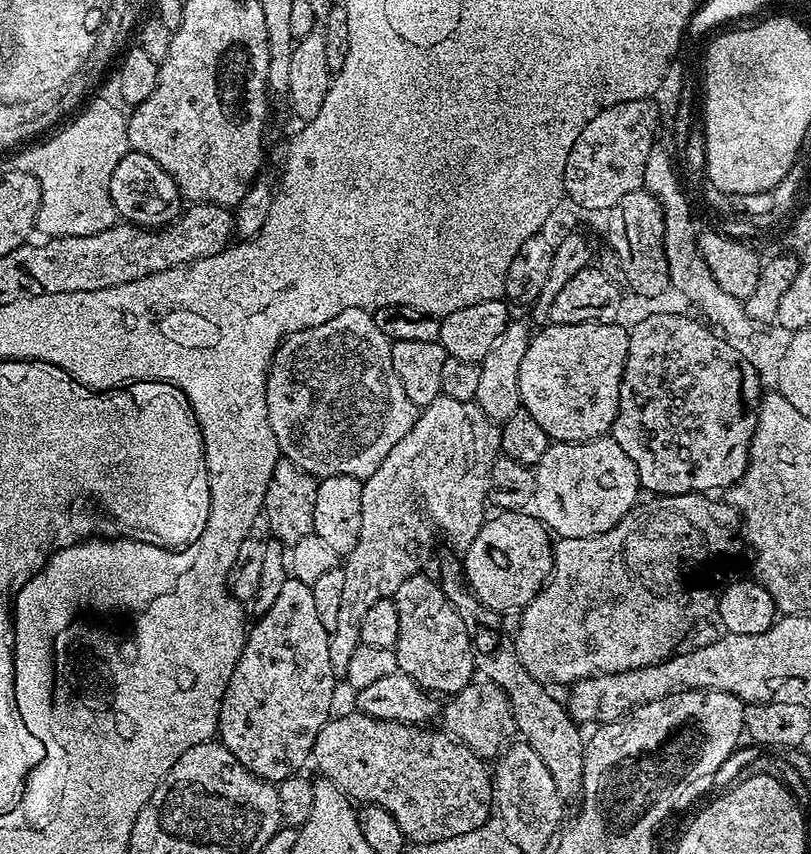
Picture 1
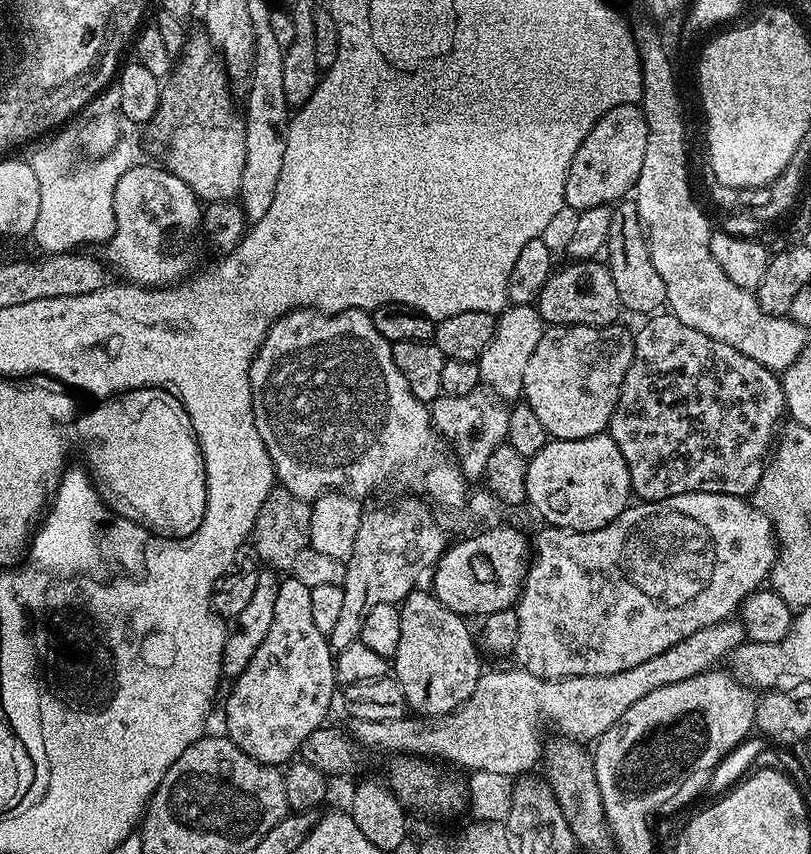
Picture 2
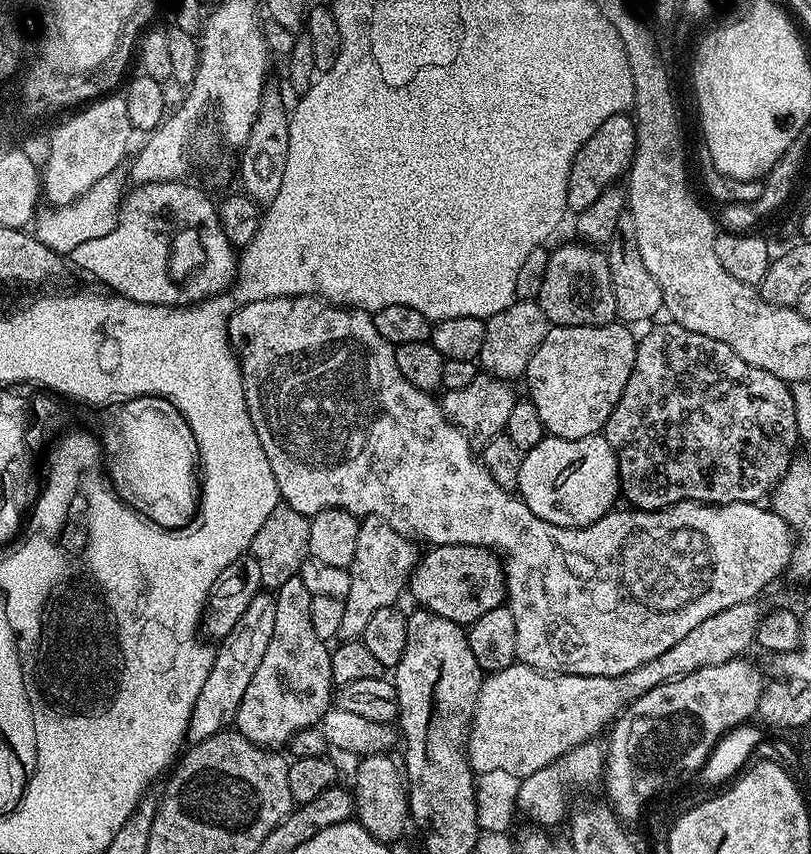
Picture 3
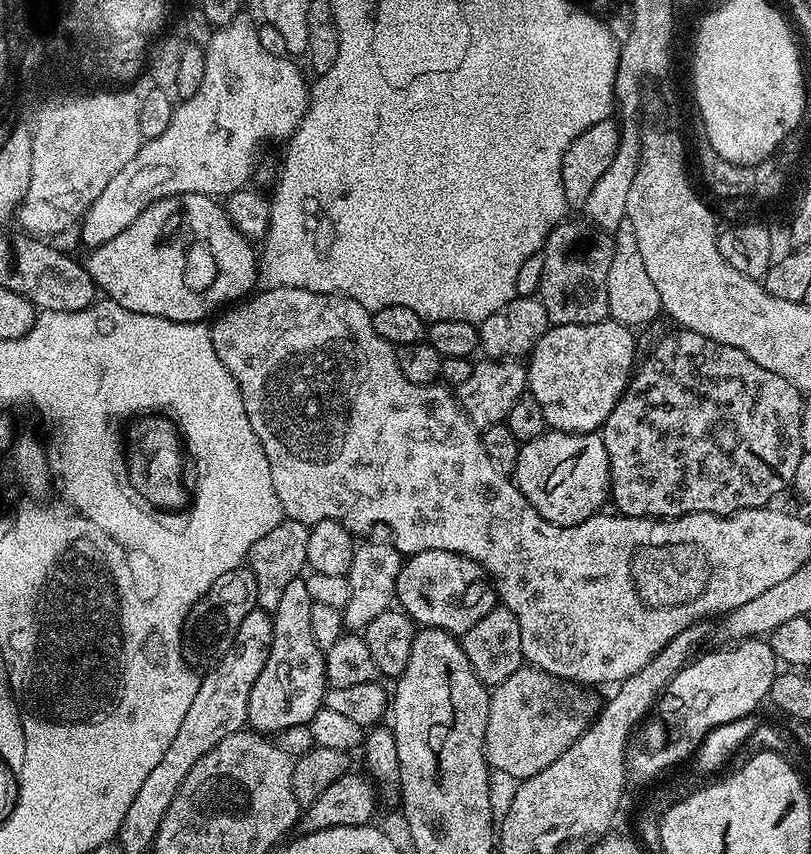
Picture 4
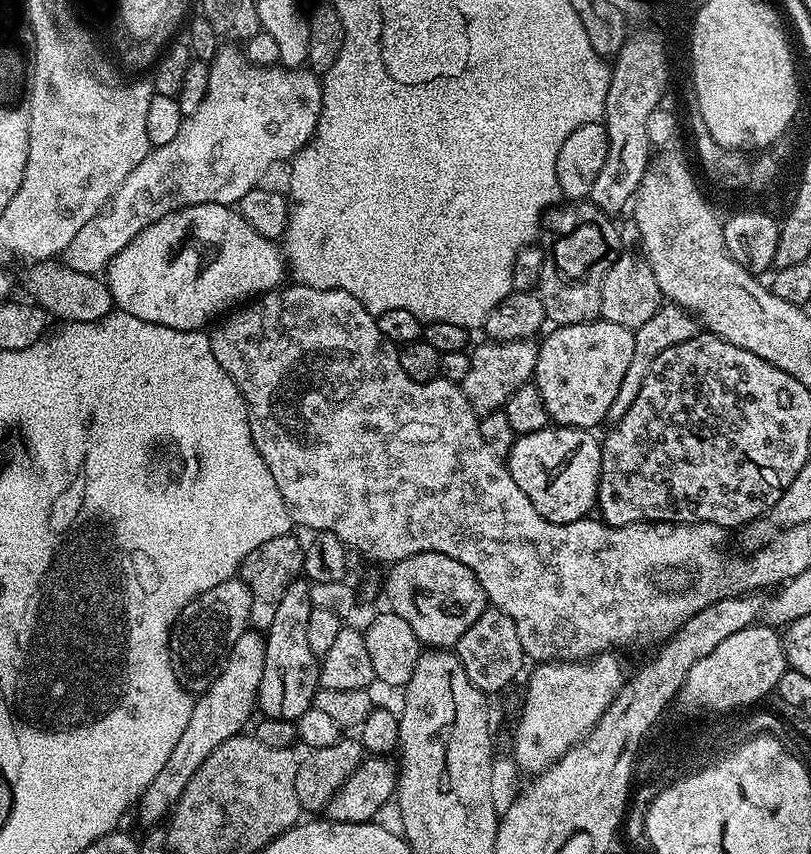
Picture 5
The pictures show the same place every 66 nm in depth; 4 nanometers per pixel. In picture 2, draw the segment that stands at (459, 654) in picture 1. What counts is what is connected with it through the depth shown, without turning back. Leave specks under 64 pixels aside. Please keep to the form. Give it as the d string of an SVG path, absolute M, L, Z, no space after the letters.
M428 590L412 591L403 599L399 609L402 635L398 637L398 650L394 657L394 679L404 691L404 700L409 709L420 718L444 716L447 712L453 712L458 706L462 706L462 702L466 702L466 698L470 698L470 694L474 694L474 686L478 686L482 671L482 652L477 641L472 641L469 621L454 610L442 606L442 602L438 602L438 598Z

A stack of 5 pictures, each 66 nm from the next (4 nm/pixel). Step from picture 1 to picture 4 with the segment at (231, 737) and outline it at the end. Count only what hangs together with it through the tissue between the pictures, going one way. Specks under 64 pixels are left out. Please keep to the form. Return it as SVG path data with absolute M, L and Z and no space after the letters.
M304 578L290 582L289 586L279 598L278 606L271 612L273 624L273 644L270 646L269 657L262 667L261 674L254 682L249 694L247 727L251 731L261 734L275 734L290 726L299 724L309 724L314 718L314 714L324 703L324 693L328 679L324 673L324 653L325 649L314 642L314 634L310 631L310 610L313 600L307 590L307 582Z

